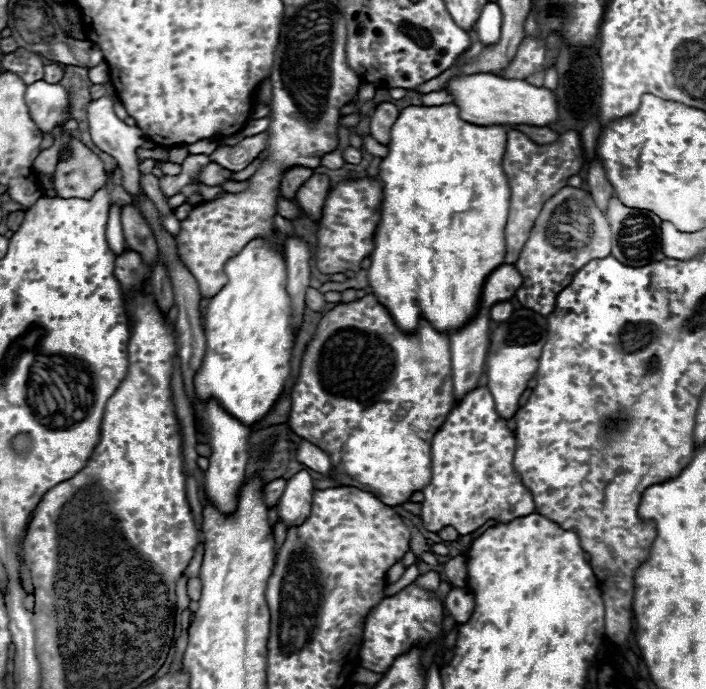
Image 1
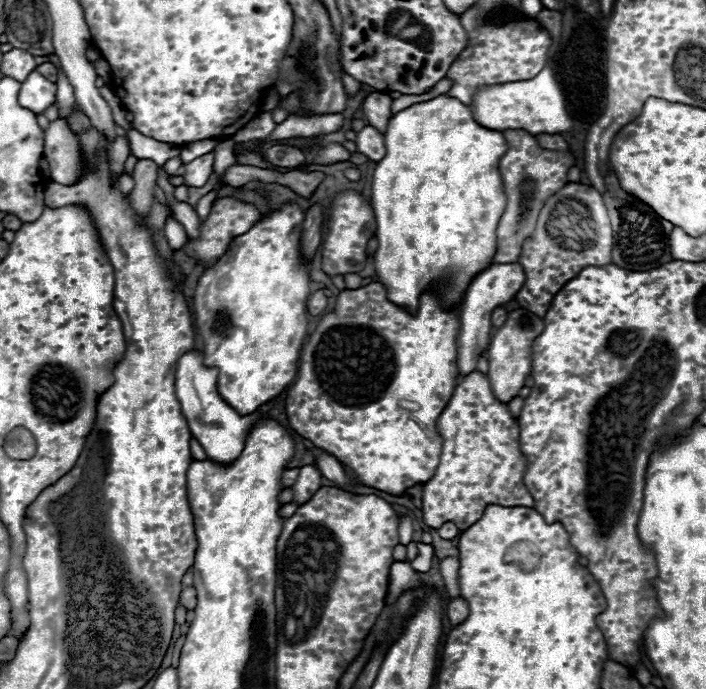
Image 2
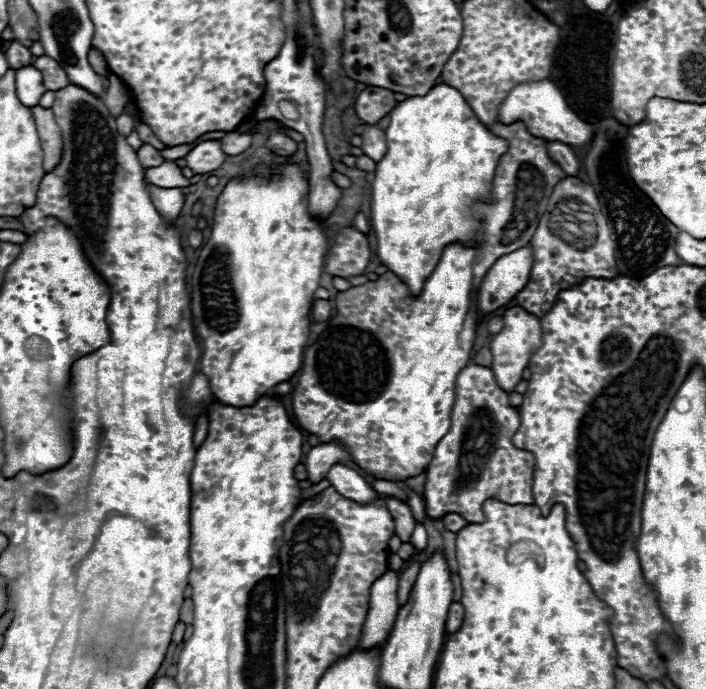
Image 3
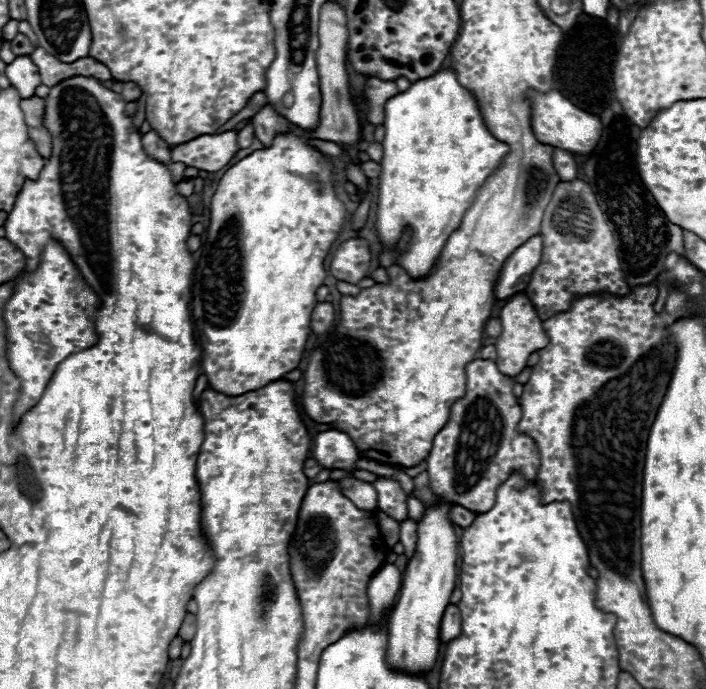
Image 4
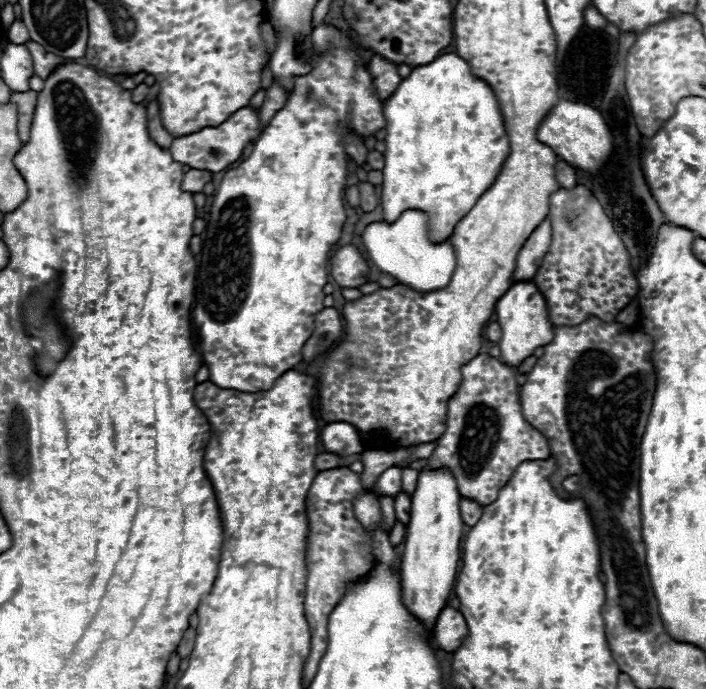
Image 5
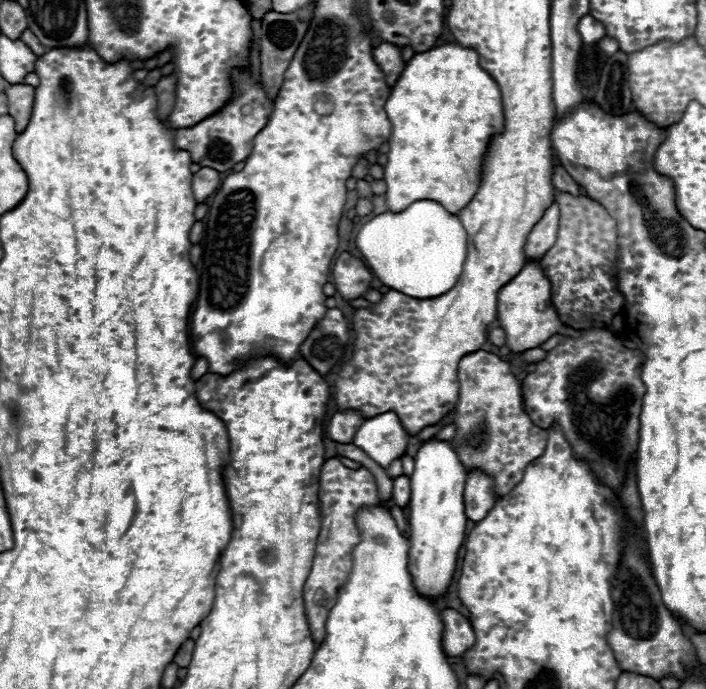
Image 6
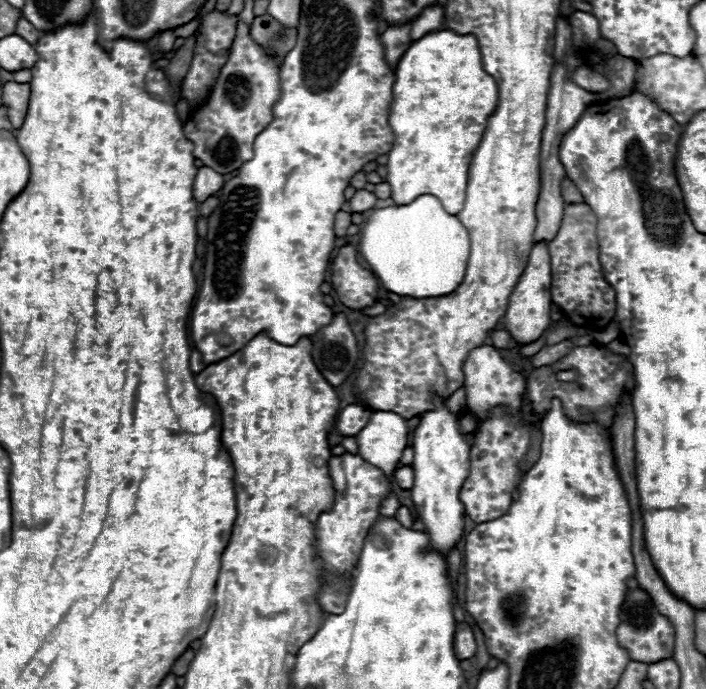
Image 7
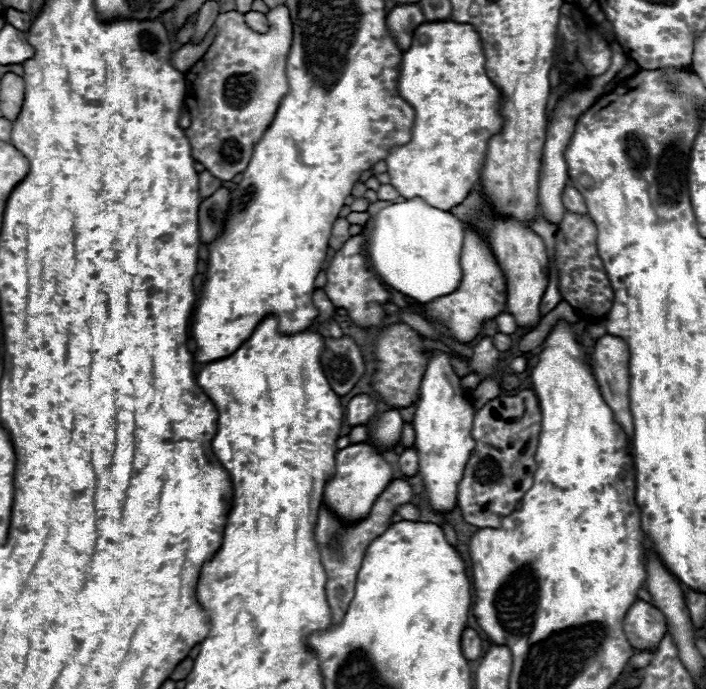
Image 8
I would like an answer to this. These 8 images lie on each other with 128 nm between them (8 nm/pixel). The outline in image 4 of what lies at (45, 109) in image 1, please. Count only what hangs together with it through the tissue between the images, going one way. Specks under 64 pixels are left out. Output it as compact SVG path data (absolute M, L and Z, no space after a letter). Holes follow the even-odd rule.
M20 56L12 64L6 66L6 76L12 86L16 86L18 94L22 98L32 98L36 94L36 88L42 84L36 64L30 60L30 56Z

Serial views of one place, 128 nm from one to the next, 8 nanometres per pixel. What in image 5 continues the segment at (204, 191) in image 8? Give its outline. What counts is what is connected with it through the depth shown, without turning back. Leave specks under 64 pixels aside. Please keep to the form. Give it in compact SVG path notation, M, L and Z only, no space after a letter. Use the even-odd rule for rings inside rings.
M188 170L182 180L184 192L202 192L204 184L212 180L212 174L208 170Z

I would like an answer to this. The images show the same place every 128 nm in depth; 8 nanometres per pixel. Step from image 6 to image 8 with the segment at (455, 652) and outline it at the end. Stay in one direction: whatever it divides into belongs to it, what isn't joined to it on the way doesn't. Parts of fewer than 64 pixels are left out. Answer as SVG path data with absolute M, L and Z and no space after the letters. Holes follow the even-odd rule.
M466 628L466 630L462 632L462 654L464 654L464 658L468 658L468 660L476 660L476 658L480 658L480 656L484 654L484 650L482 650L482 640L480 640L480 636L476 634L476 630L472 630L472 628Z

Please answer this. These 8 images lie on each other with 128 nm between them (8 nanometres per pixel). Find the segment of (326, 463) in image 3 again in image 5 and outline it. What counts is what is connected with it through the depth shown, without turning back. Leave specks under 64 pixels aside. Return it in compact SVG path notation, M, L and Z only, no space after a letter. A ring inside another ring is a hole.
M348 422L326 424L320 430L320 442L326 452L338 454L338 456L364 454L364 444L360 440L360 434L354 426L348 426Z

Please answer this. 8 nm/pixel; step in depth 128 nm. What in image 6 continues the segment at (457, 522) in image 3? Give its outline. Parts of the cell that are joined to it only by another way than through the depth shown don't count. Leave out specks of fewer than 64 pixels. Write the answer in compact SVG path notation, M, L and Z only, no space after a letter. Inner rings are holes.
M478 470L466 478L464 488L464 510L468 520L480 522L488 516L488 510L498 502L498 496L492 492L492 478L480 474Z

